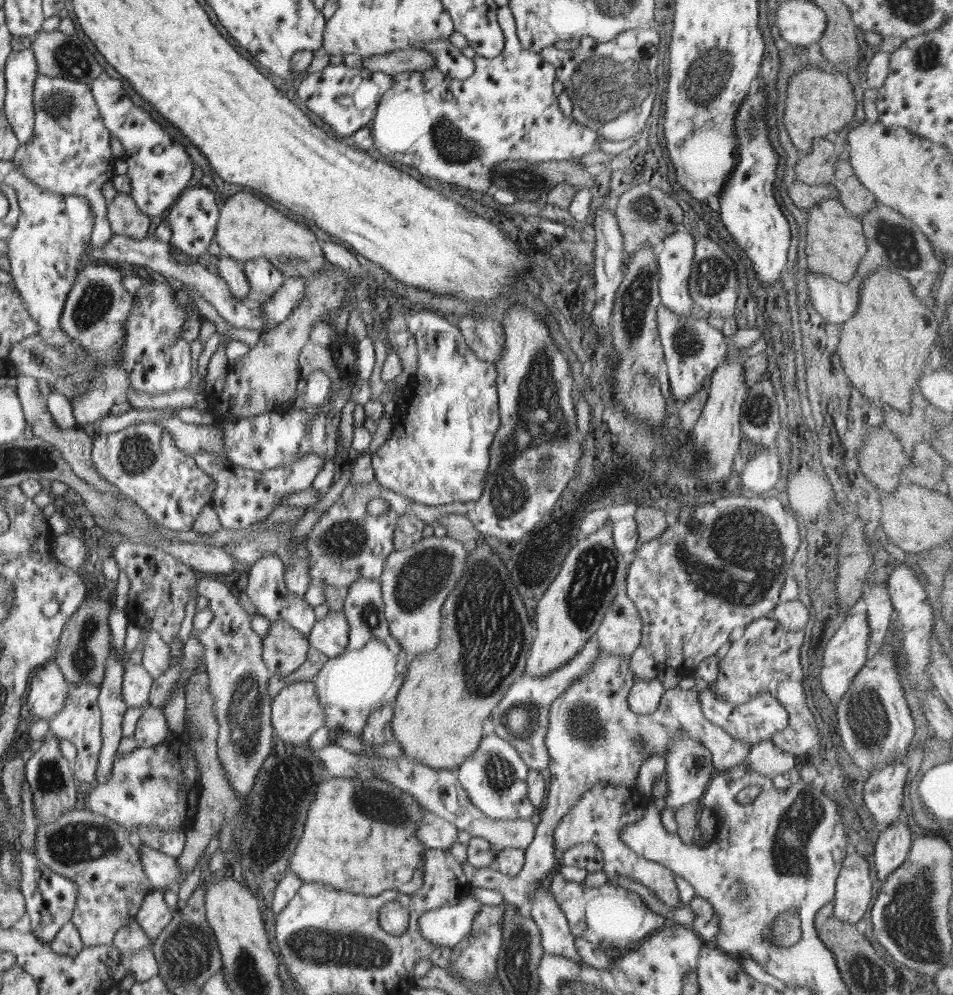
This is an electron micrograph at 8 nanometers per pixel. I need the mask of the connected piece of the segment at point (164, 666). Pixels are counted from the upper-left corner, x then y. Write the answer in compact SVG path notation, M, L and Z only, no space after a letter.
M149 629L143 636L143 656L141 666L148 672L153 680L161 678L169 670L170 647L158 634L157 630Z

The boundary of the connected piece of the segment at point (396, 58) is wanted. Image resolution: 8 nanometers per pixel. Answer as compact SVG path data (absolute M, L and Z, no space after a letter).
M405 48L396 52L377 54L363 59L363 67L372 72L384 74L398 74L402 72L416 72L435 66L435 56L422 49Z

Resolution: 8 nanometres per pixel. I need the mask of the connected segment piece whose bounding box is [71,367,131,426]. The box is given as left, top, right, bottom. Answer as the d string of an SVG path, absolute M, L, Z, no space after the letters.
M118 367L104 368L102 376L91 384L88 395L80 395L71 402L75 420L82 426L107 416L112 405L126 395L129 386L126 371Z

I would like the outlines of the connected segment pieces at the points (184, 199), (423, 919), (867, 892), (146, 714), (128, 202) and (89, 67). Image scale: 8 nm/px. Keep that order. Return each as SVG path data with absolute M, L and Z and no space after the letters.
M196 183L188 190L184 190L184 194L180 194L180 198L170 206L168 214L164 216L164 220L170 223L172 229L169 244L194 260L209 258L207 249L217 230L219 210L213 188Z
M470 894L454 904L432 909L420 916L420 934L438 947L454 947L472 930L472 923L481 904Z
M849 852L843 860L836 884L834 914L847 923L857 923L872 900L870 868L863 854Z
M148 706L136 723L134 730L134 742L140 747L154 747L164 742L168 736L167 717L160 707Z
M119 192L108 204L108 223L111 224L113 234L144 240L152 220L140 211L131 196Z
M59 29L52 32L44 32L40 30L35 36L31 44L32 50L37 58L37 66L39 74L50 77L67 78L72 82L83 82L84 84L92 84L94 80L105 73L98 60L94 58L94 54L88 50L86 44L77 38L76 34L68 34Z

